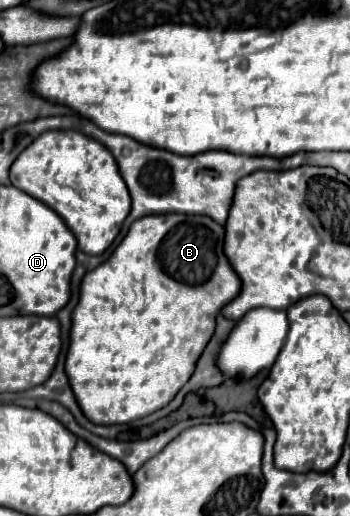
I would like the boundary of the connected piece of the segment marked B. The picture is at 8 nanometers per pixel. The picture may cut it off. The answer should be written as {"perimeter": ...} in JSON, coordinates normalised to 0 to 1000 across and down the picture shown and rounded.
{"perimeter":[[[477,413],[477,417],[414,417],[409,424],[391,424],[363,459],[340,471],[340,479],[323,486],[323,494],[289,510],[277,521],[254,525],[231,545],[231,572],[226,587],[209,603],[209,634],[203,634],[203,669],[191,680],[191,731],[203,742],[203,754],[231,781],[226,789],[237,800],[277,824],[329,824],[329,820],[369,820],[403,808],[420,808],[454,793],[466,793],[506,762],[511,754],[540,738],[540,731],[557,719],[557,707],[603,661],[614,645],[614,614],[631,603],[637,591],[649,591],[660,579],[671,579],[689,564],[689,541],[660,517],[643,486],[637,486],[637,463],[643,463],[643,440],[614,432],[603,421],[586,417],[523,417],[523,413]]]}

